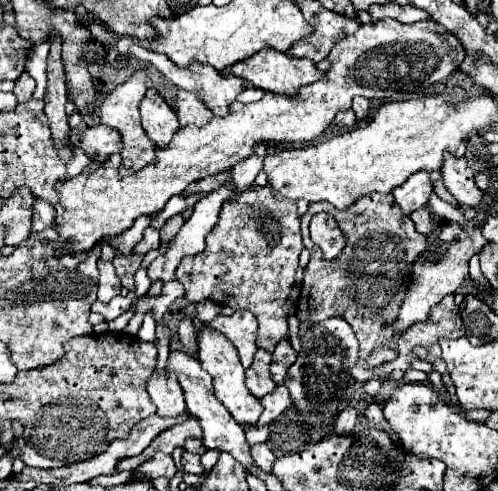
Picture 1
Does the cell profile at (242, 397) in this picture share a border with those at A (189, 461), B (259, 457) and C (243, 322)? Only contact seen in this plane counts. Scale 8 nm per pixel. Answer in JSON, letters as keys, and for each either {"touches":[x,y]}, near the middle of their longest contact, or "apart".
{"A":"apart","B":"apart","C":{"touches":[227,340]}}

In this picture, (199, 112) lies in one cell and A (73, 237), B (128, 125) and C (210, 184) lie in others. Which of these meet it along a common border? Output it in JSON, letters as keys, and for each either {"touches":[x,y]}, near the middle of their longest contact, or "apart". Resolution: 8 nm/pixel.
{"A":{"touches":[196,124]},"B":"apart","C":"apart"}

